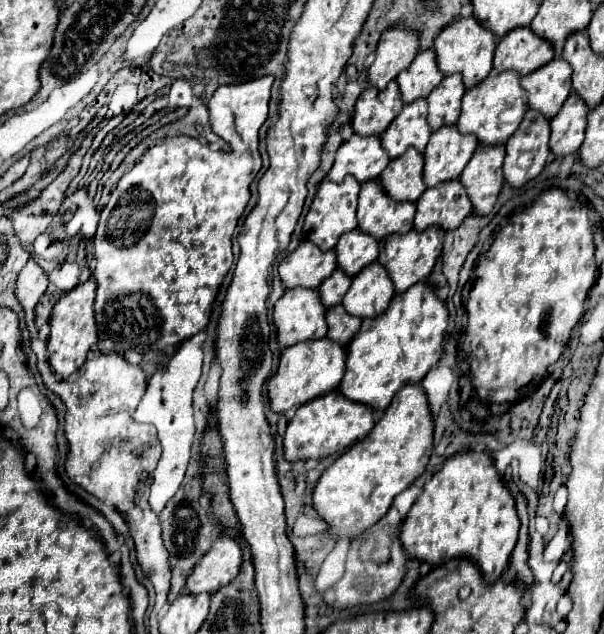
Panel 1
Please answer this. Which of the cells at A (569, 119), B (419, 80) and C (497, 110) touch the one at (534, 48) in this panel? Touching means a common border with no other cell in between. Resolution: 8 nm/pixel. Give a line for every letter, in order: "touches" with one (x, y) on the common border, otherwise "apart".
A: apart
B: apart
C: touches (507, 69)

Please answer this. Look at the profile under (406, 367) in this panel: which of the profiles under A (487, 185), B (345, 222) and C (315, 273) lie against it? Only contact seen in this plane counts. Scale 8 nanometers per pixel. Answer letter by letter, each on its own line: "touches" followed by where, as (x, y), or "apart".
A: apart
B: apart
C: apart

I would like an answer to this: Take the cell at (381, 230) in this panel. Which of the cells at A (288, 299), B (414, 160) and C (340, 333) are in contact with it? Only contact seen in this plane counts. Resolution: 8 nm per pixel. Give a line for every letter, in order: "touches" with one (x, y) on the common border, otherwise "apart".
A: apart
B: touches (390, 195)
C: apart

